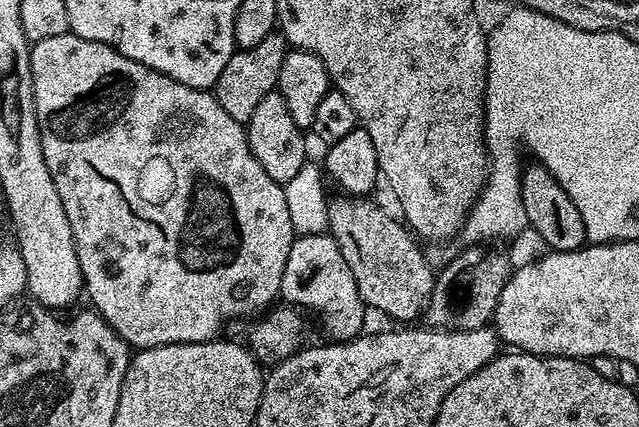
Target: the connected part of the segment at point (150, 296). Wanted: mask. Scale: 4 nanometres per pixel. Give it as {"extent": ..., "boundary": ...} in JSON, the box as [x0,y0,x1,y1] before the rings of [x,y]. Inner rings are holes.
{"extent":[29,32,295,350],"boundary":[[[72,32],[32,43],[29,59],[33,91],[37,93],[37,119],[43,144],[43,160],[47,160],[47,168],[51,168],[51,180],[55,180],[59,200],[63,200],[63,209],[71,223],[71,236],[79,256],[84,293],[87,298],[89,294],[93,301],[90,302],[92,309],[105,319],[107,325],[115,328],[117,335],[130,348],[146,350],[167,344],[212,342],[232,318],[245,318],[248,314],[260,315],[268,311],[281,293],[283,268],[287,268],[287,252],[291,252],[295,237],[293,218],[287,212],[284,185],[271,180],[271,176],[263,172],[263,164],[255,160],[249,147],[246,127],[227,116],[216,93],[187,88],[187,84],[179,84],[179,80],[171,80],[171,76],[155,72],[155,68],[147,68],[147,64],[139,64],[123,56],[113,46],[99,44],[95,40],[83,40]]]}

